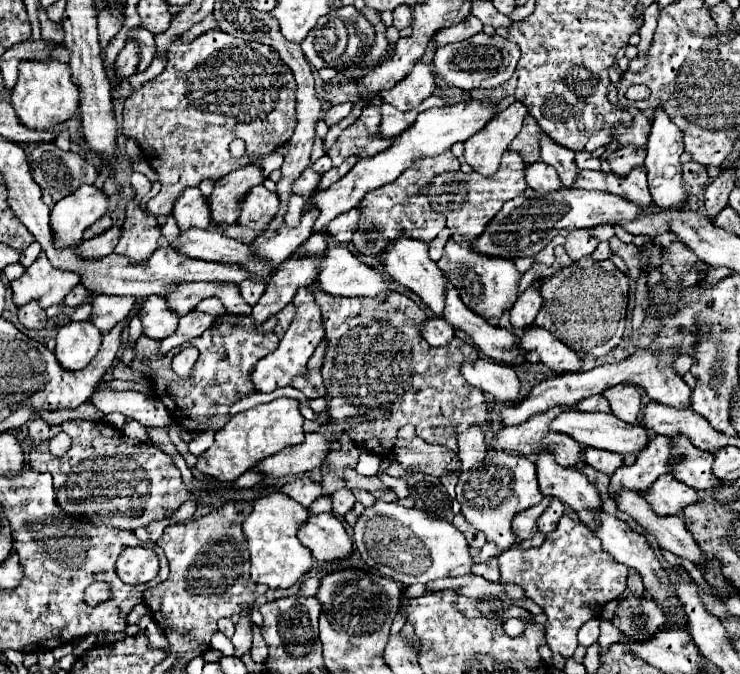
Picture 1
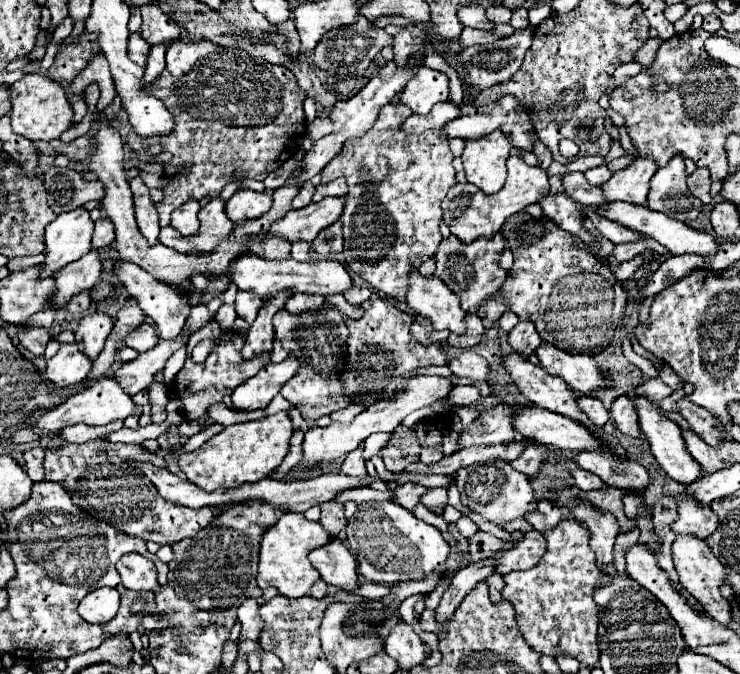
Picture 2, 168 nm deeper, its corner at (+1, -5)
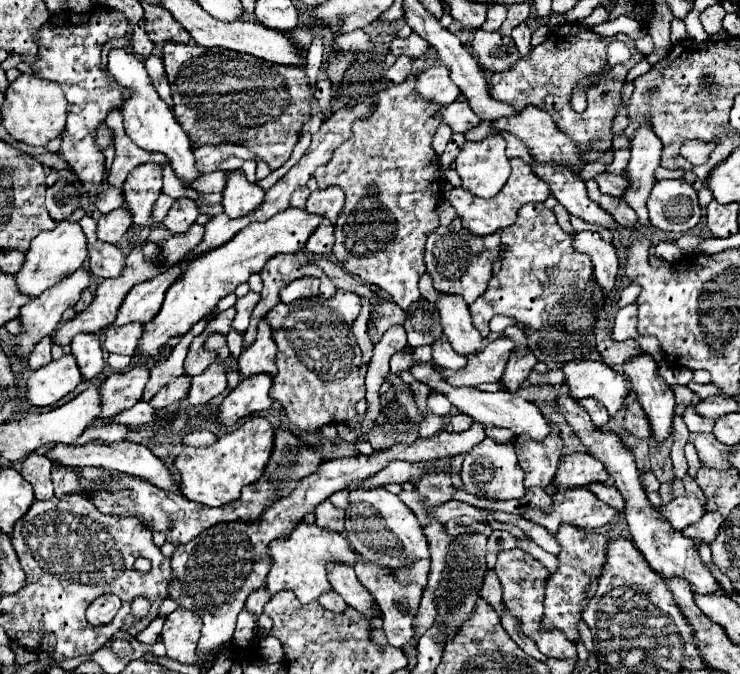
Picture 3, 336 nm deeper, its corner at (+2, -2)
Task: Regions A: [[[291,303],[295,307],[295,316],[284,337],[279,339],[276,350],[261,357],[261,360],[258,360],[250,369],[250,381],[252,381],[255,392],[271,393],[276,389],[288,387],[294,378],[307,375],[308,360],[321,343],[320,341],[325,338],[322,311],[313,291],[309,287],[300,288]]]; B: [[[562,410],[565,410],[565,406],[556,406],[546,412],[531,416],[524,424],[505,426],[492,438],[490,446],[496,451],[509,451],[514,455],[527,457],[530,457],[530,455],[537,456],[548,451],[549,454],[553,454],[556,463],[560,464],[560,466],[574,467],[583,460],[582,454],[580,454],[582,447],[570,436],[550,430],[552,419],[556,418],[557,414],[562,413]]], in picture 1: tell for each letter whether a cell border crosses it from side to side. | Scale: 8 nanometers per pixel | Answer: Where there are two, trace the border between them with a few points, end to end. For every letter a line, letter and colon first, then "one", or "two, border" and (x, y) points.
A: one
B: one

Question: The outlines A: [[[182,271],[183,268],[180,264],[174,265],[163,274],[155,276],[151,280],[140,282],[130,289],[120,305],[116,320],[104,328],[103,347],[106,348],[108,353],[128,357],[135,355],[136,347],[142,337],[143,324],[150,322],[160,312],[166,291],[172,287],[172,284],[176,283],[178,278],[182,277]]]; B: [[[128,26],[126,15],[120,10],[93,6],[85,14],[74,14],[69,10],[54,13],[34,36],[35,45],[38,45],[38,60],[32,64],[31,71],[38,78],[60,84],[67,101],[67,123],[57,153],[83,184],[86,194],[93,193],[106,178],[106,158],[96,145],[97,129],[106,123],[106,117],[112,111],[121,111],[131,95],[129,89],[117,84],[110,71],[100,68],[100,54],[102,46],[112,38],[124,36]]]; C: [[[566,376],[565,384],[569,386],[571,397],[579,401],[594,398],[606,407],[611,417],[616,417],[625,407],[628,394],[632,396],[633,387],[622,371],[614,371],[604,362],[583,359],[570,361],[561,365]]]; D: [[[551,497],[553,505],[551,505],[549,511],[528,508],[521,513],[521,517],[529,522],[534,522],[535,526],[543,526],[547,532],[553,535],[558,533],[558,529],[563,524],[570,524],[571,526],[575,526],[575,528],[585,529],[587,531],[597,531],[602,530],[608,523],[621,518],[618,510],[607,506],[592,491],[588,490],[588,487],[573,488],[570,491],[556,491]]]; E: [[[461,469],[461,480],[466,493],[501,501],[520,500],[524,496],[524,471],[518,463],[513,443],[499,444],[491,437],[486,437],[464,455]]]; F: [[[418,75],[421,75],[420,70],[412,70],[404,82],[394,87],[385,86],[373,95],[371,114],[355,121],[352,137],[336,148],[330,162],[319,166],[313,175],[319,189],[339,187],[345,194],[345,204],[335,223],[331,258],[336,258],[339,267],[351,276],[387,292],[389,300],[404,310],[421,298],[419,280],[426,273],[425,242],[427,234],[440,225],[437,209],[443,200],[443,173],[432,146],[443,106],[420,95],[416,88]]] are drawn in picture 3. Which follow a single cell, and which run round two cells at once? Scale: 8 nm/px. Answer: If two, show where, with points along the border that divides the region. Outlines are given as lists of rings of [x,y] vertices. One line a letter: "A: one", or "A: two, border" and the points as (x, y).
A: two, border (113, 324), (121, 325), (130, 321), (138, 321), (142, 325)
B: one
C: one
D: one
E: one
F: one

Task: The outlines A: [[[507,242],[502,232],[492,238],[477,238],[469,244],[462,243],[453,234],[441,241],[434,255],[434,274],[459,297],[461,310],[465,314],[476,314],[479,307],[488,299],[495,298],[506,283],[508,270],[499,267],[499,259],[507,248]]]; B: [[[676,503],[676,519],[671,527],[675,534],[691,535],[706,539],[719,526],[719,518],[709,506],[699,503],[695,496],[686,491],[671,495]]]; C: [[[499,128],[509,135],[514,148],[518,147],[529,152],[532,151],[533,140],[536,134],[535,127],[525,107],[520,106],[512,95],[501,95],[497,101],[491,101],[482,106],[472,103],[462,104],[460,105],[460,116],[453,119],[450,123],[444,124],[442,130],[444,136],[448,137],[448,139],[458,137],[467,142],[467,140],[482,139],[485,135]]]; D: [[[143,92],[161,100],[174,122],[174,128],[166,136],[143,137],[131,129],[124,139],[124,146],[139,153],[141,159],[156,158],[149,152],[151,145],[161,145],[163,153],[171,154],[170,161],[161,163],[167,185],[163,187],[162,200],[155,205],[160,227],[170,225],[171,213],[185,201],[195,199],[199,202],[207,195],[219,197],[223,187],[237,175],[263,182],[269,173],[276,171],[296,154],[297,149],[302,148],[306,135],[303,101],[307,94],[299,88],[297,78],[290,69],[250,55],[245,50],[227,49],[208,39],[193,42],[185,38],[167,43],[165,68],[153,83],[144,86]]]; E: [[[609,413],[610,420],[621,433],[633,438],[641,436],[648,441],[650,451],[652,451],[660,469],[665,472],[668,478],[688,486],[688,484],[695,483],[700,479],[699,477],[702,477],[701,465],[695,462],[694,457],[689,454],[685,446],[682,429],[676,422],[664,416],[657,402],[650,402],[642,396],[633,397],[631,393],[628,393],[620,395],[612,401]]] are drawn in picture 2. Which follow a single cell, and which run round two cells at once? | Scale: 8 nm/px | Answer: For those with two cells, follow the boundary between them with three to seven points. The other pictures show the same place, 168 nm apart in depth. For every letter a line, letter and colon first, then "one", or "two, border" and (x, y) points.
A: one
B: one
C: one
D: one
E: two, border (635, 397), (634, 406), (642, 436)

